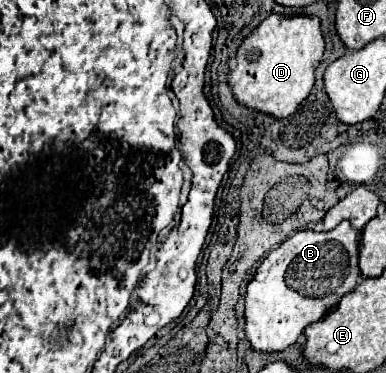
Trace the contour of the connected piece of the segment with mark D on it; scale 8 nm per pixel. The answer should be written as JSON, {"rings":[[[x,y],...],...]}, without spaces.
{"rings":[[[267,16],[239,46],[237,68],[229,72],[229,84],[239,104],[285,118],[309,96],[315,86],[315,70],[325,52],[321,20],[317,16]]]}

